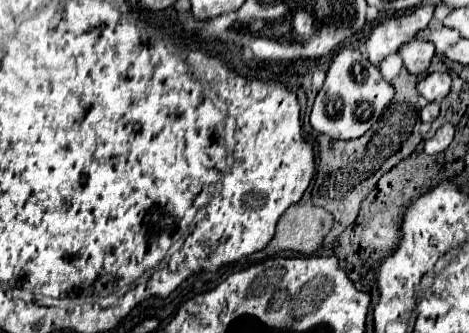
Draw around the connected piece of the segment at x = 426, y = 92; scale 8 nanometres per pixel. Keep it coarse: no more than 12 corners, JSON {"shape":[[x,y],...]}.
{"shape":[[447,72],[429,74],[417,84],[427,102],[441,102],[451,90]]}

